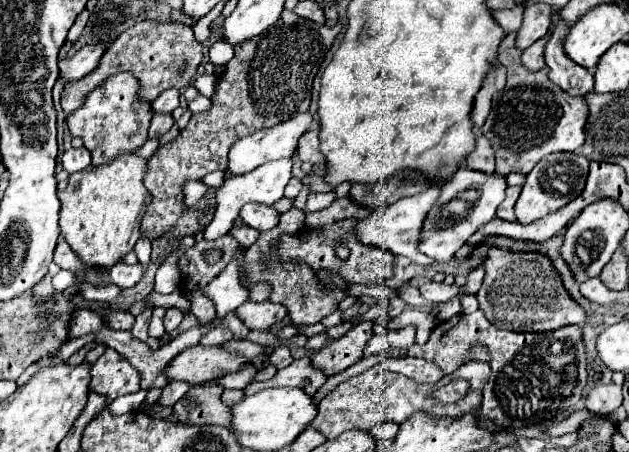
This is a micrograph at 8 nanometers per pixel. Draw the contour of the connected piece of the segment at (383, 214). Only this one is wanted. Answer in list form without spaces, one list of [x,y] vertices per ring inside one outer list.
[[[428,188],[426,192],[420,192],[412,198],[402,198],[388,208],[380,208],[380,210],[372,212],[368,218],[360,220],[360,224],[356,224],[356,228],[354,228],[358,242],[364,246],[378,246],[386,252],[392,252],[394,256],[412,258],[420,266],[430,266],[432,260],[426,258],[424,254],[416,252],[416,248],[418,248],[418,238],[420,238],[420,224],[424,222],[424,216],[430,212],[438,194],[440,194],[440,188]]]

